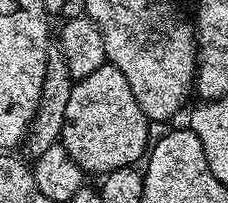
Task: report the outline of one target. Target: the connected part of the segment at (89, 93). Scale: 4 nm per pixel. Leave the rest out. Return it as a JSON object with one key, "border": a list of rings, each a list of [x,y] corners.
{"border":[[[105,61],[102,69],[94,69],[90,77],[73,82],[60,142],[83,171],[103,177],[114,169],[139,164],[139,159],[141,162],[145,158],[150,147],[148,127],[150,120],[142,113],[138,101],[134,101],[130,81]]]}

